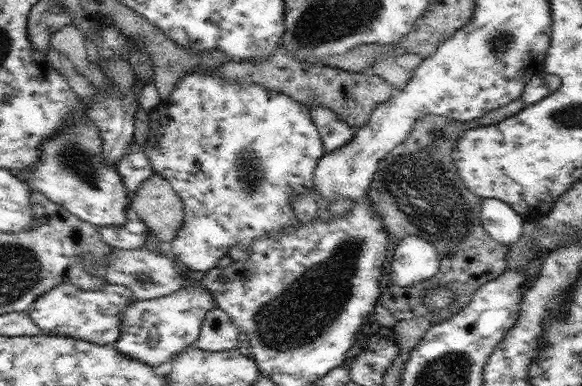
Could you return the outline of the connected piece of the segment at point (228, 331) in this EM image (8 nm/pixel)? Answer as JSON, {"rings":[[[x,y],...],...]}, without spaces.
{"rings":[[[214,308],[201,323],[198,339],[192,347],[206,351],[231,350],[240,345],[239,332],[237,325],[224,310]]]}

